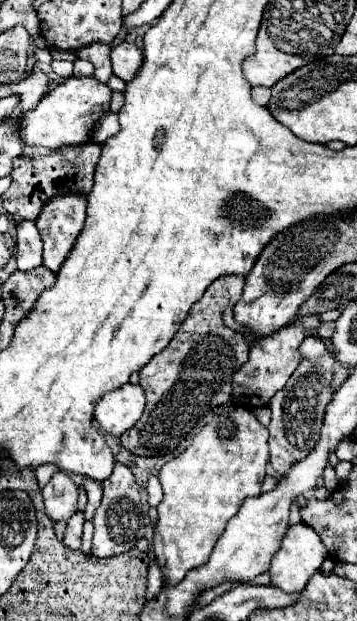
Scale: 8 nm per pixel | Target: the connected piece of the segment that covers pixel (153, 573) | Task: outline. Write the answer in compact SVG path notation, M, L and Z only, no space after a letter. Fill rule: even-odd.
M153 560L149 566L149 578L147 578L147 600L145 604L149 604L151 600L155 600L155 596L163 590L163 580L161 580L161 572L157 572L157 562Z

